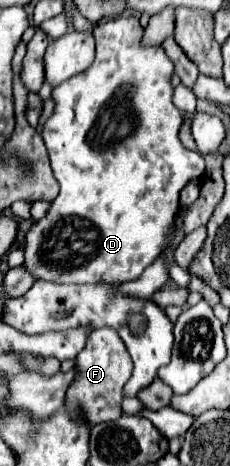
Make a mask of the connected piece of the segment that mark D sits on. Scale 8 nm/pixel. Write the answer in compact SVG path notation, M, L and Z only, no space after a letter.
M113 18L107 22L101 22L93 30L95 38L95 48L97 56L95 62L83 70L81 74L65 80L53 90L53 100L55 100L55 110L47 118L43 126L43 140L49 150L53 174L61 186L59 196L53 200L49 212L45 218L35 222L31 230L27 232L27 244L25 244L25 266L37 280L51 280L51 282L129 282L137 280L143 270L163 252L163 248L173 240L175 236L175 218L179 210L179 190L191 180L203 174L205 162L203 156L195 150L187 150L183 142L179 140L179 130L185 120L185 112L181 112L173 104L173 86L171 86L171 76L175 72L175 66L163 52L163 48L143 48L143 28L139 24L139 18Z

